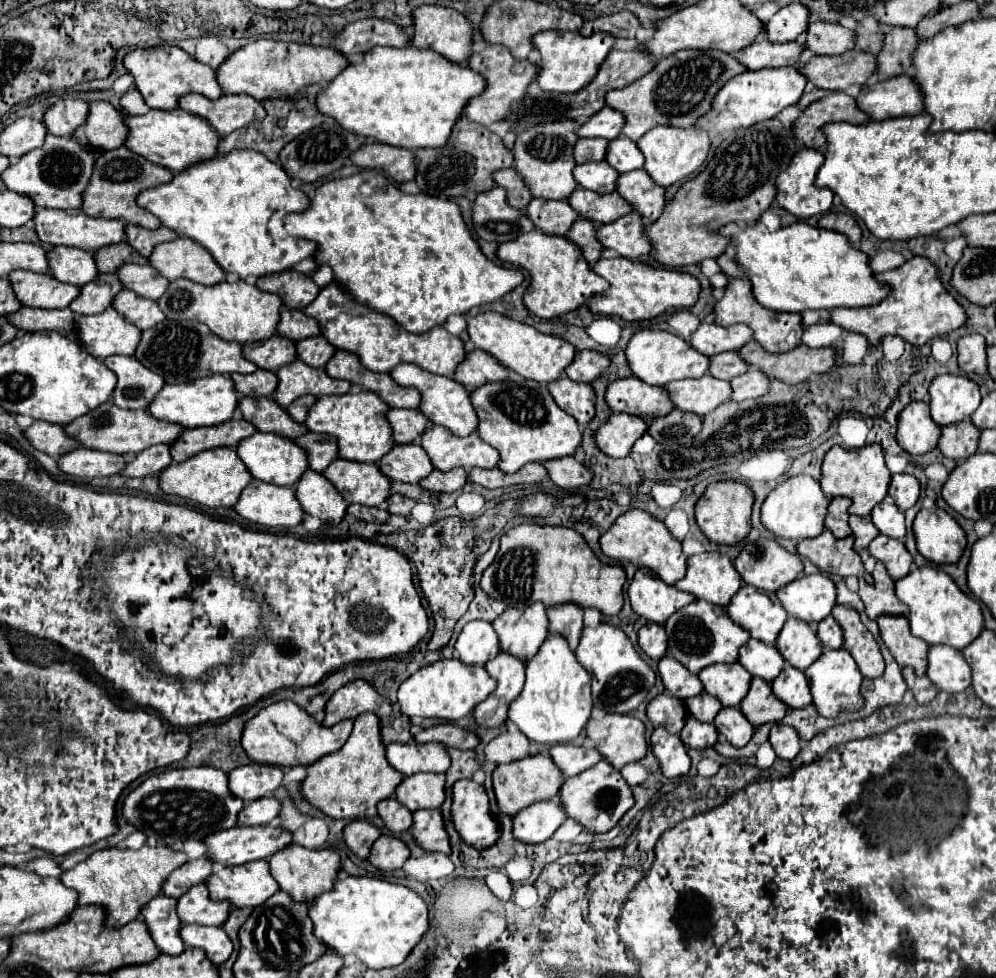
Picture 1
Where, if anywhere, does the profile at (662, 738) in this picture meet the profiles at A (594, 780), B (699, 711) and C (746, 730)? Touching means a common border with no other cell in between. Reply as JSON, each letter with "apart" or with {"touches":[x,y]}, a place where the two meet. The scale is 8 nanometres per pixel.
{"A":"apart","B":"apart","C":"apart"}

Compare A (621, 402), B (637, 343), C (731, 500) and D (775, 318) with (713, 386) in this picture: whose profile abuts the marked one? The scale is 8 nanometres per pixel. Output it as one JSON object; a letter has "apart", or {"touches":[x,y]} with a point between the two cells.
{"A":{"touches":[670,397]},"B":{"touches":[686,377]},"C":"apart","D":"apart"}

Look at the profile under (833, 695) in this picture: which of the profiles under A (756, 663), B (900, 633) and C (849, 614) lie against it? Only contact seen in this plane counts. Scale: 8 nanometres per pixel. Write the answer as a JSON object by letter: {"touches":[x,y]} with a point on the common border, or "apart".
{"A":"apart","B":"apart","C":{"touches":[854,661]}}

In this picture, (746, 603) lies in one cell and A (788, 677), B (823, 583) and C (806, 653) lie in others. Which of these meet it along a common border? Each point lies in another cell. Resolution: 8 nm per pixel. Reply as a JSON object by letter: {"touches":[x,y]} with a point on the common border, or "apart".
{"A":"apart","B":{"touches":[781,605]},"C":{"touches":[780,630]}}

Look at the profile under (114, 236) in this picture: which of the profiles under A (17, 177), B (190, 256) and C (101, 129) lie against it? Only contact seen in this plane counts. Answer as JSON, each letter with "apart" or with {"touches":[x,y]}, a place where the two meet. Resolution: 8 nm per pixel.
{"A":{"touches":[57,208]},"B":"apart","C":"apart"}

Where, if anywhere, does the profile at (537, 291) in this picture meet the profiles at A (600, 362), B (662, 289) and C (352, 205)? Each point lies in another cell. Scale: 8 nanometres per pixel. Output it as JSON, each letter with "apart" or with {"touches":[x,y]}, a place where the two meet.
{"A":"apart","B":{"touches":[604,279]},"C":{"touches":[514,266]}}

